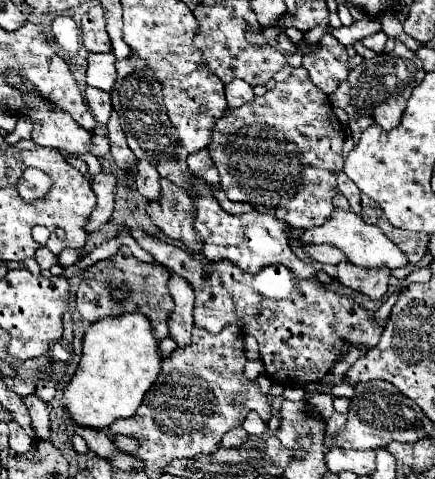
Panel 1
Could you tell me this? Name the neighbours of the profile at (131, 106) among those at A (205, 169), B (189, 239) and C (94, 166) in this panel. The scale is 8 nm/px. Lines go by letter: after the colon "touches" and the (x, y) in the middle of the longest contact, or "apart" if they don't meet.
A: touches (186, 161)
B: touches (171, 181)
C: apart

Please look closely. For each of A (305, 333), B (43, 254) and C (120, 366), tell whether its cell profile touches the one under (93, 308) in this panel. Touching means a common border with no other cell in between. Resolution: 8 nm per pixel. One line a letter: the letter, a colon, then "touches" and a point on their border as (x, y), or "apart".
A: touches (164, 266)
B: apart
C: touches (132, 312)

